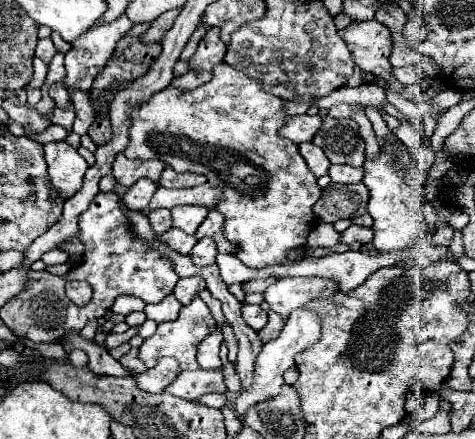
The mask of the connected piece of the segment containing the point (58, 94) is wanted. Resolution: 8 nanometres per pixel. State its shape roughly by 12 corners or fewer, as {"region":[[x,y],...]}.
{"region":[[62,82],[52,84],[48,94],[60,108],[68,104],[70,94]]}

